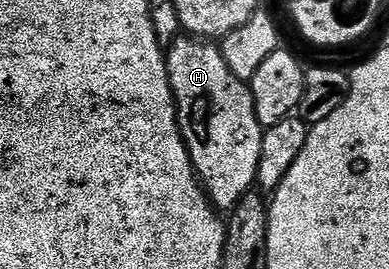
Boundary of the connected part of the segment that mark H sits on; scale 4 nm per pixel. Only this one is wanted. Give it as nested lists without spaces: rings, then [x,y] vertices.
[[[178,36],[167,49],[167,68],[177,101],[177,122],[193,170],[214,206],[231,211],[257,180],[263,127],[255,111],[252,88],[231,75],[220,48],[205,39]]]

